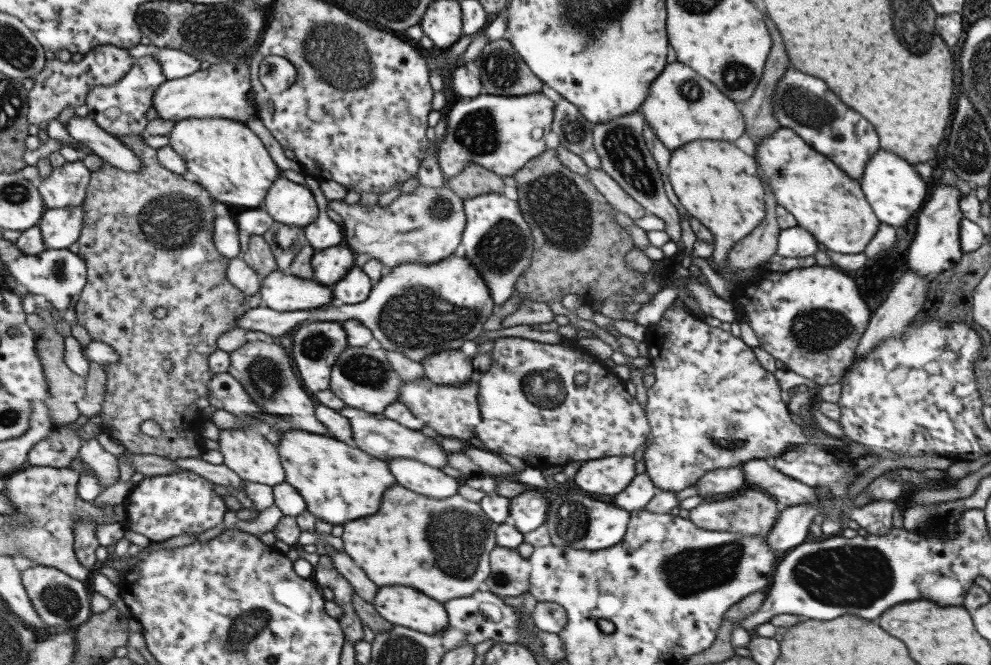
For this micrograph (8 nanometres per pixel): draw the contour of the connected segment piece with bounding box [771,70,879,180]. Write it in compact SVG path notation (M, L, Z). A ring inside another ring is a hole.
M787 70L787 74L783 74L783 78L775 85L771 105L781 127L794 130L802 141L839 166L839 170L843 170L853 180L861 178L871 154L879 148L873 126L851 108L841 104L841 100L829 92L819 78L797 70Z

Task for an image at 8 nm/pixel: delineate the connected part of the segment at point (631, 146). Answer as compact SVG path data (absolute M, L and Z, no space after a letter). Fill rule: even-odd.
M636 111L618 116L604 123L594 124L592 128L592 148L599 157L599 169L615 181L637 204L640 204L647 215L653 215L665 222L665 237L677 242L680 240L679 218L676 208L668 201L663 191L663 183L657 164L647 150L642 128L646 125Z

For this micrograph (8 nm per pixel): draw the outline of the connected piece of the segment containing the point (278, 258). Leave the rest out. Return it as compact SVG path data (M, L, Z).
M273 222L262 234L265 242L270 246L273 253L277 271L287 274L290 262L299 252L299 249L307 244L302 227L284 225Z

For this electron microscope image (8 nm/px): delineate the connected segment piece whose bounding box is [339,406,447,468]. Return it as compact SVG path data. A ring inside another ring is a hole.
M347 406L343 410L339 410L339 414L349 418L353 440L359 446L359 450L363 450L363 452L367 452L375 458L383 458L383 460L411 458L411 460L419 460L419 462L423 462L427 466L435 466L435 468L441 468L441 466L447 464L445 462L447 454L431 438L425 438L417 430L407 430L398 422L391 422L387 418L377 418L375 414L365 414L361 410L353 410L353 408L347 408Z

